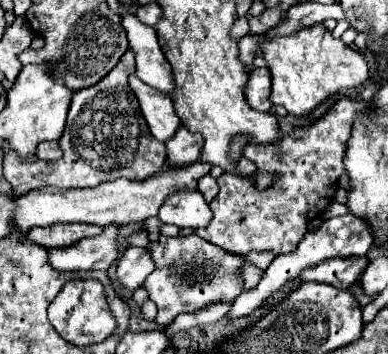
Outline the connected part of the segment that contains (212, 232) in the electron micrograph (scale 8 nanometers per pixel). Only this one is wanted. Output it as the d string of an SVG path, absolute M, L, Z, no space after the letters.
M341 99L339 105L335 103L317 123L289 133L275 145L247 145L245 157L249 157L257 169L273 171L279 177L269 189L257 191L251 187L253 181L223 173L217 179L219 195L211 201L213 219L207 227L197 229L195 233L231 253L249 253L255 249L281 255L291 251L291 247L303 239L303 231L307 231L309 223L321 217L325 207L331 203L337 179L343 175L343 157L351 137L353 119L365 115L369 107L371 103L367 101L351 101L347 107L349 111L343 111Z

